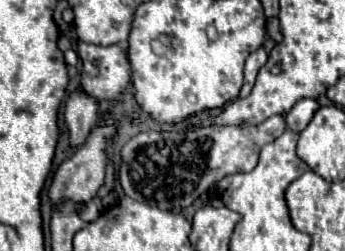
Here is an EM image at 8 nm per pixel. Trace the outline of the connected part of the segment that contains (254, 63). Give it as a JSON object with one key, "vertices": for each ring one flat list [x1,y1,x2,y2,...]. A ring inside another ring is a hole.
{"vertices":[[261,47,261,49,257,49,257,51,253,51,251,55,249,55,249,59,247,59,247,63,245,63,245,83,243,83,243,89,241,89,241,93,239,93,239,97,247,97,249,93,251,93,251,89,253,89,253,85,255,85,255,79,257,79,257,73,259,73,259,69,267,63,267,51]]}

